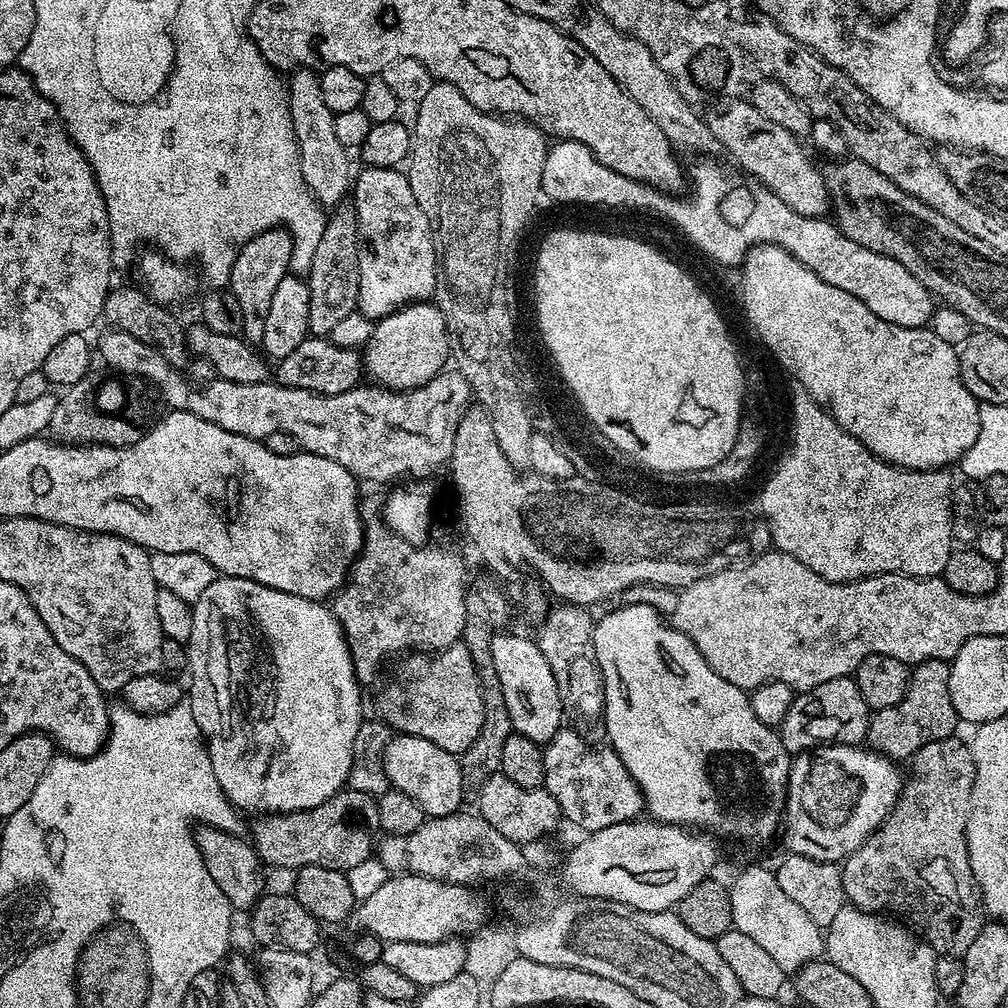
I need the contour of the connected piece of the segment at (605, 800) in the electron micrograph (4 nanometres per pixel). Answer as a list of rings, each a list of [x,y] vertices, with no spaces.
[[[571,726],[561,727],[559,732],[554,734],[554,738],[544,748],[544,787],[547,788],[551,796],[555,798],[560,807],[560,815],[565,821],[568,820],[576,828],[581,828],[581,833],[587,834],[590,832],[597,832],[598,830],[606,830],[606,826],[618,826],[627,820],[635,820],[645,811],[644,795],[640,792],[640,788],[634,782],[634,778],[626,770],[626,766],[622,762],[622,758],[618,758],[618,754],[610,746],[603,746],[604,748],[588,748],[584,752],[584,744],[586,744],[585,737],[579,736],[576,729]]]

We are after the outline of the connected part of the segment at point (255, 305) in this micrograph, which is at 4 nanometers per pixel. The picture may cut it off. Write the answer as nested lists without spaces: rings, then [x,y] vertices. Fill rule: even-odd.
[[[271,228],[246,242],[234,258],[234,270],[230,270],[227,287],[238,298],[238,306],[242,310],[243,339],[259,342],[266,327],[266,313],[270,311],[270,302],[274,298],[274,290],[278,282],[289,275],[289,260],[292,253],[292,235],[284,228]]]

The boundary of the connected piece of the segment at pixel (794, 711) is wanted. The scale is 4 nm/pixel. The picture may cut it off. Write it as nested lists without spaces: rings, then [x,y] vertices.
[[[852,676],[830,678],[808,692],[797,695],[795,702],[780,723],[779,733],[782,746],[789,754],[799,754],[821,744],[854,744],[859,745],[868,735],[870,709],[858,690]]]

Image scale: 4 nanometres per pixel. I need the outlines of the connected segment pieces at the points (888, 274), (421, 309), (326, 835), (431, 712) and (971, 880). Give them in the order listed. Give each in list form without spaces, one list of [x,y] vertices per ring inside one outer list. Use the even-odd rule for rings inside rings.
[[[560,138],[549,147],[546,154],[546,162],[542,166],[542,192],[545,197],[549,196],[550,199],[557,200],[560,204],[605,204],[608,208],[637,208],[640,212],[653,212],[658,219],[665,220],[668,224],[673,224],[698,251],[705,252],[712,260],[717,260],[717,265],[720,266],[743,265],[745,256],[748,255],[749,250],[754,245],[773,244],[789,252],[795,260],[802,262],[810,270],[814,270],[814,274],[818,274],[818,278],[822,278],[822,282],[830,282],[830,286],[838,286],[838,290],[846,290],[846,294],[854,294],[854,298],[858,298],[858,302],[865,304],[871,312],[878,314],[878,318],[882,318],[886,322],[894,322],[898,326],[906,326],[907,328],[923,328],[931,321],[934,311],[934,297],[931,292],[926,290],[926,286],[922,286],[922,282],[918,282],[918,278],[914,278],[914,274],[910,274],[910,270],[906,270],[906,266],[902,266],[902,262],[894,262],[894,258],[886,258],[886,254],[874,254],[874,250],[866,250],[866,246],[858,246],[858,242],[846,238],[846,234],[842,234],[831,219],[819,216],[803,216],[802,214],[798,214],[798,210],[790,210],[790,206],[786,206],[786,202],[782,202],[782,198],[778,198],[778,194],[774,194],[766,186],[762,186],[758,181],[749,178],[745,173],[733,170],[731,167],[729,167],[730,169],[723,168],[720,164],[711,164],[708,161],[711,159],[708,158],[701,160],[704,161],[693,172],[690,172],[691,179],[693,176],[694,179],[700,180],[692,188],[692,197],[689,200],[679,200],[681,198],[679,195],[659,192],[658,189],[644,184],[641,180],[631,180],[614,170],[610,170],[610,166],[602,166],[602,162],[598,162],[598,158],[594,158],[592,151],[586,146],[582,146],[582,142]]]
[[[435,303],[408,304],[375,321],[372,336],[362,348],[363,371],[379,387],[397,392],[412,389],[430,382],[449,363],[448,331],[444,315]]]
[[[341,790],[339,792],[335,792],[334,795],[332,795],[330,798],[326,798],[326,802],[322,802],[322,806],[314,806],[310,810],[302,810],[301,812],[285,812],[283,814],[260,814],[255,817],[256,820],[252,824],[252,836],[250,835],[250,843],[253,848],[256,850],[256,855],[260,857],[261,861],[265,865],[273,864],[276,868],[289,868],[289,870],[295,870],[297,868],[305,868],[306,866],[326,866],[327,868],[333,868],[334,870],[338,870],[342,873],[347,873],[349,870],[351,870],[354,866],[359,866],[360,863],[366,862],[367,860],[373,859],[374,856],[374,840],[372,844],[372,828],[374,832],[374,825],[376,824],[376,800],[373,799],[371,796],[367,796],[366,794],[362,794],[361,792],[353,792],[351,790]]]
[[[457,642],[432,655],[413,656],[412,684],[388,684],[377,694],[379,719],[397,733],[426,738],[442,750],[464,753],[478,737],[484,721],[483,690],[470,650]]]
[[[953,734],[931,740],[916,751],[910,760],[916,777],[903,781],[892,813],[880,823],[874,834],[870,834],[870,838],[866,838],[866,842],[862,842],[862,846],[858,846],[858,850],[844,857],[840,873],[844,899],[849,905],[863,912],[891,914],[907,922],[922,933],[923,939],[928,941],[937,956],[963,957],[964,952],[970,950],[974,938],[978,938],[978,930],[982,930],[986,923],[986,913],[976,879],[970,870],[966,846],[966,822],[976,773],[974,758],[971,747],[965,741],[963,744],[958,737]]]

